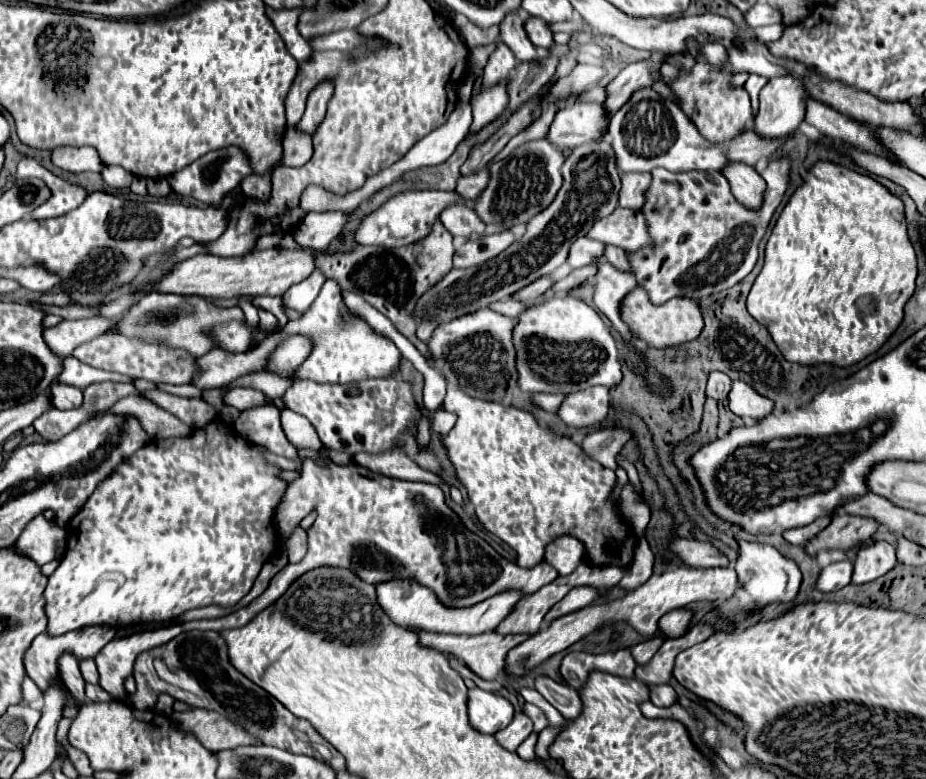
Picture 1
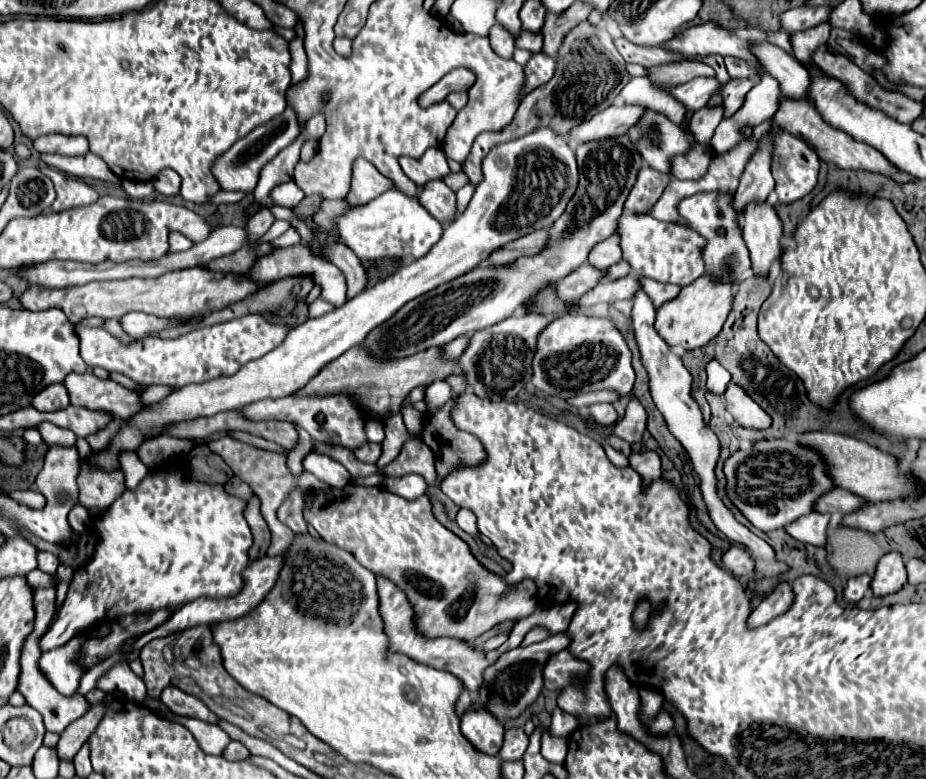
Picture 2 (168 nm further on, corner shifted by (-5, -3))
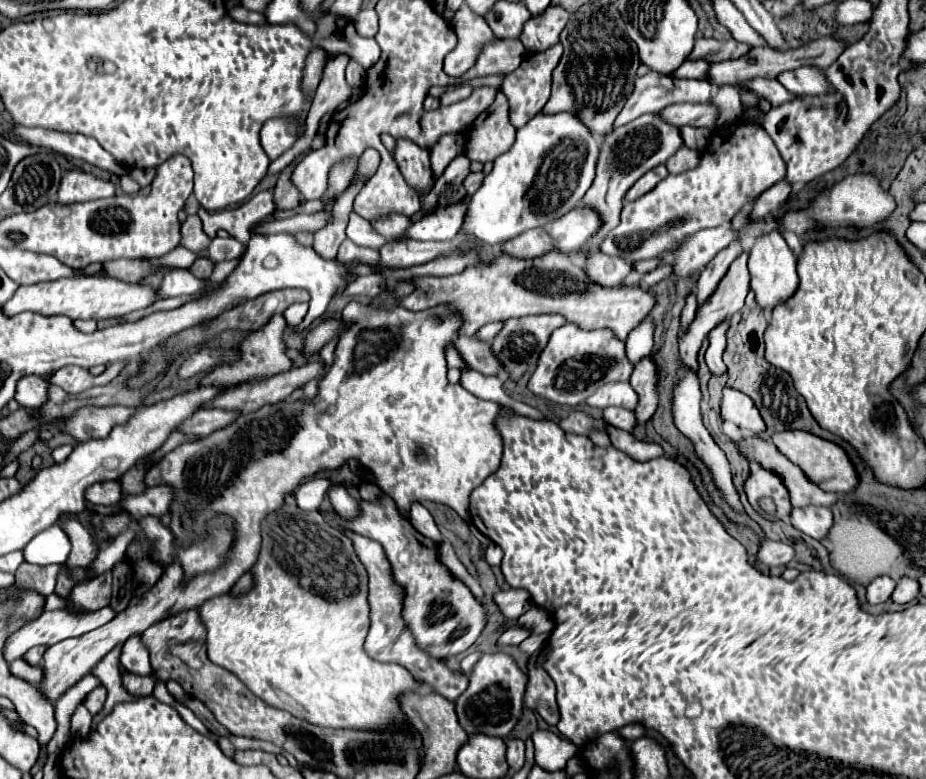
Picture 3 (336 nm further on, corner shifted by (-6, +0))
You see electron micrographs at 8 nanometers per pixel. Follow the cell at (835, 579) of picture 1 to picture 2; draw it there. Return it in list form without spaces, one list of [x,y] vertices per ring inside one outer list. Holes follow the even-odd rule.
[[[859,575],[859,577],[847,579],[847,583],[843,587],[843,599],[851,601],[851,603],[859,601],[867,593],[869,583],[871,583],[871,575]]]

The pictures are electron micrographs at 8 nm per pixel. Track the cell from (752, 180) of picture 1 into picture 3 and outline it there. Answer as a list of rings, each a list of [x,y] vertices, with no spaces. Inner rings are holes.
[[[770,232],[756,240],[750,250],[750,276],[752,276],[752,292],[756,296],[758,306],[766,312],[780,304],[784,304],[798,290],[798,274],[796,274],[796,258],[784,238],[778,232]]]

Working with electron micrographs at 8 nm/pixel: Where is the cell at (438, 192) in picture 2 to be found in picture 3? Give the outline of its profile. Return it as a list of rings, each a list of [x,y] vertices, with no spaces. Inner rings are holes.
[[[402,138],[402,140],[396,140],[396,148],[392,156],[402,176],[414,190],[418,190],[420,194],[430,190],[430,186],[434,184],[434,178],[430,176],[430,158],[426,148],[420,148],[418,144],[410,144],[410,140]]]

